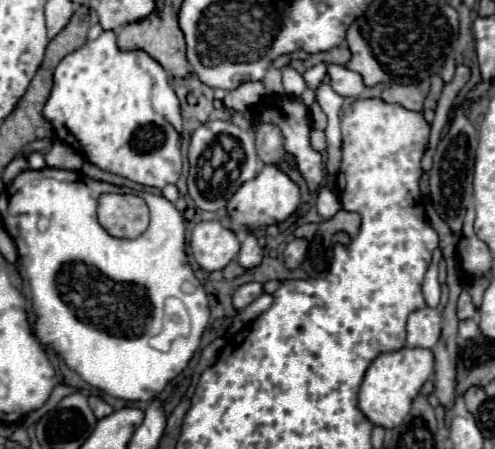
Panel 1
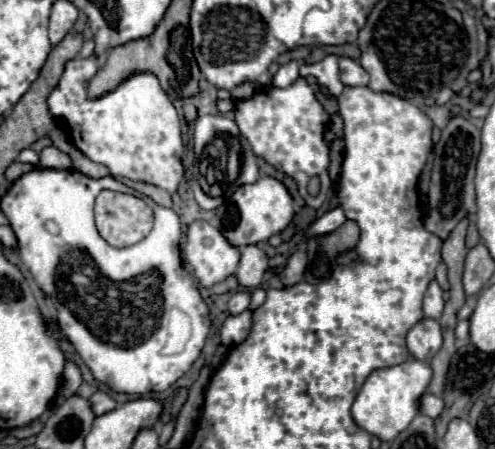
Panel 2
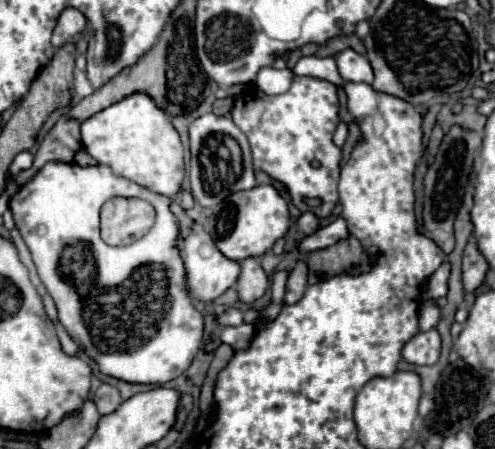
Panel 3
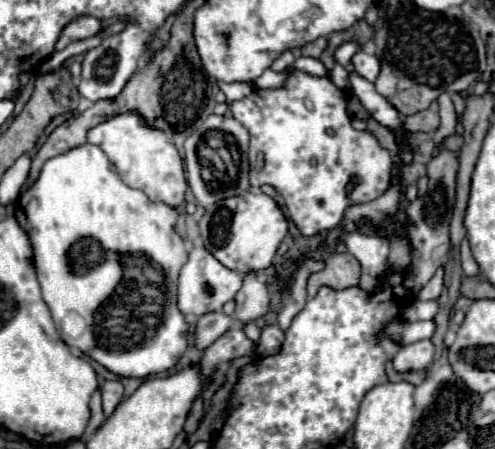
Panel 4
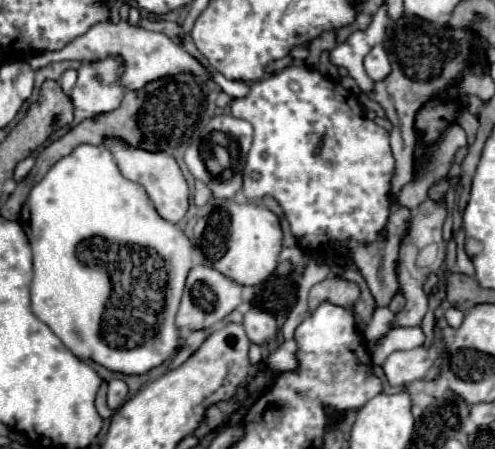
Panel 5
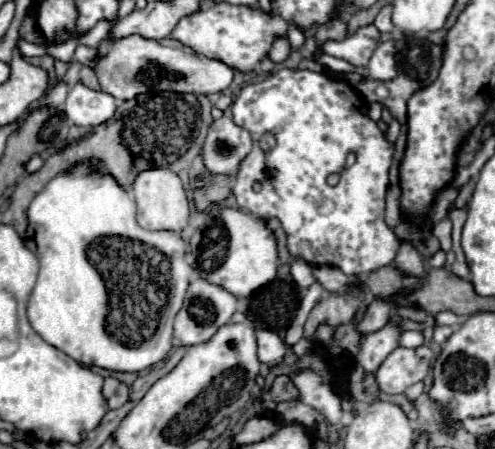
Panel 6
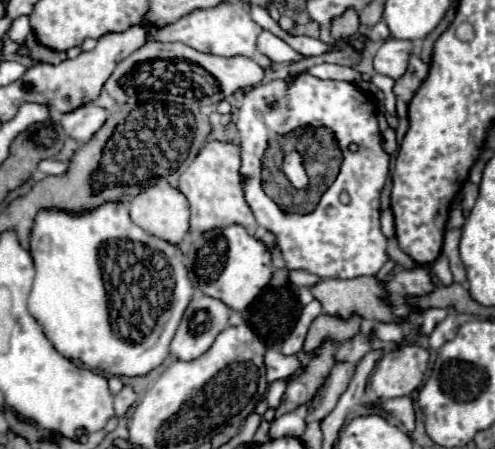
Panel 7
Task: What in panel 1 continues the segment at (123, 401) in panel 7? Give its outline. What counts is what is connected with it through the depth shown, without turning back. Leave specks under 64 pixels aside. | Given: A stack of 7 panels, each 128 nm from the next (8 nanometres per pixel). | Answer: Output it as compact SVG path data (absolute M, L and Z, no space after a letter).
M90 396L88 402L90 402L90 408L92 408L92 412L94 412L96 418L104 418L104 416L108 416L108 414L114 412L114 408L106 400L102 400L100 396Z

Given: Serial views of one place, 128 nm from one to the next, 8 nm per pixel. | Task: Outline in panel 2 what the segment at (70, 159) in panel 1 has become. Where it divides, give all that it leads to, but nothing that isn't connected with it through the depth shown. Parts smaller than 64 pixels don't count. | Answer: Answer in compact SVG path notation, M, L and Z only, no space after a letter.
M48 146L48 148L44 148L40 152L38 168L62 168L62 170L68 170L68 168L72 168L72 162L64 152L60 152L54 146Z

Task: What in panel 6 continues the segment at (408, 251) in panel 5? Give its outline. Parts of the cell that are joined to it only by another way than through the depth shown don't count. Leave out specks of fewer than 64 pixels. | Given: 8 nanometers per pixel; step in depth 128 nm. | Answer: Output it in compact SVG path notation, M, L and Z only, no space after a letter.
M384 326L380 332L374 332L372 336L364 336L360 342L360 352L356 356L356 362L364 368L364 374L374 374L378 366L384 362L384 358L398 346L398 328L396 326Z

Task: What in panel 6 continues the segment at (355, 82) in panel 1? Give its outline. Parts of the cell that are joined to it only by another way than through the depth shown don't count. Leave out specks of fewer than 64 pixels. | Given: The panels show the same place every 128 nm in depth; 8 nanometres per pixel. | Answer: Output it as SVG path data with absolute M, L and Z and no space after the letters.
M386 40L382 44L378 44L378 48L374 50L370 62L370 78L374 80L394 80L398 76L396 72L396 48L392 40Z

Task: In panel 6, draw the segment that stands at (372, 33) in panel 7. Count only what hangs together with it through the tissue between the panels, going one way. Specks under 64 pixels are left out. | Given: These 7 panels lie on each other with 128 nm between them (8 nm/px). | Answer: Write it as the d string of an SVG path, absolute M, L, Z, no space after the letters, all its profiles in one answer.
M384 6L382 10L380 10L380 14L376 16L376 20L374 20L374 26L382 32L382 34L388 34L388 32L392 32L394 30L394 26L392 26L392 22L390 22L390 6Z

